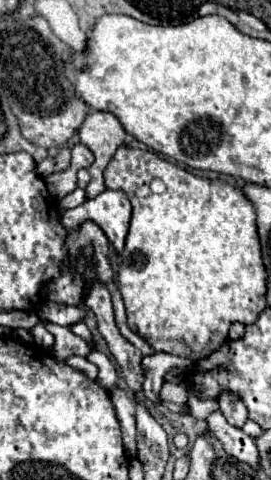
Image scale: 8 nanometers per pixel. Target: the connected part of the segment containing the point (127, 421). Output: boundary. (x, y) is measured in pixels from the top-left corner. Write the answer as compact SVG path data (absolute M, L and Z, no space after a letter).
M114 389L110 393L114 409L116 409L116 417L120 421L120 429L122 429L122 441L124 441L124 449L126 455L132 459L136 455L136 405L135 402L126 395L126 391L122 389Z

